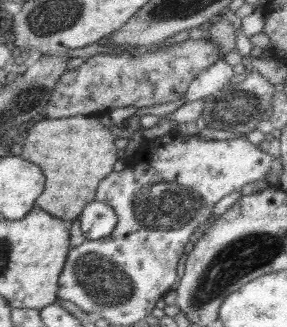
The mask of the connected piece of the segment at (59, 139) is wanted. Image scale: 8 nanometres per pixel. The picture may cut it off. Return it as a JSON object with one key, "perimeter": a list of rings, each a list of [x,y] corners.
{"perimeter":[[[101,114],[80,115],[68,119],[41,117],[23,140],[21,155],[39,164],[47,176],[47,190],[38,199],[37,206],[64,220],[81,218],[85,208],[97,200],[103,180],[114,172],[121,157],[116,146],[116,135]]]}

